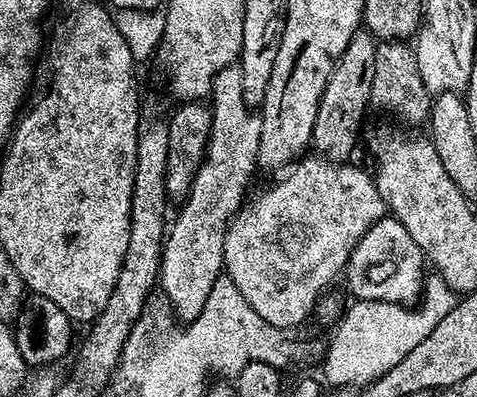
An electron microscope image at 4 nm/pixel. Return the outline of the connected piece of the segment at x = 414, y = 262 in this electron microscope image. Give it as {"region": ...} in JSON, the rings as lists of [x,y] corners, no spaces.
{"region":[[[387,216],[372,224],[368,232],[364,232],[346,262],[344,279],[355,299],[414,304],[419,301],[424,289],[422,262],[424,266],[422,249],[416,240],[412,240],[412,236],[408,236],[408,228],[404,228],[404,224],[400,224],[394,217]]]}

